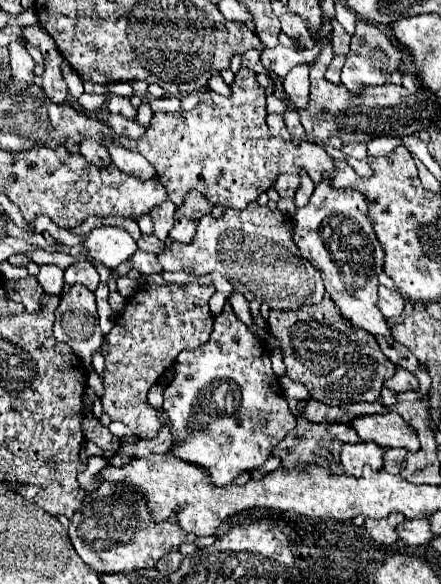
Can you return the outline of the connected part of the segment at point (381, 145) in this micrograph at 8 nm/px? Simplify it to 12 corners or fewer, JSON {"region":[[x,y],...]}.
{"region":[[374,138],[368,156],[386,156],[402,138]]}

